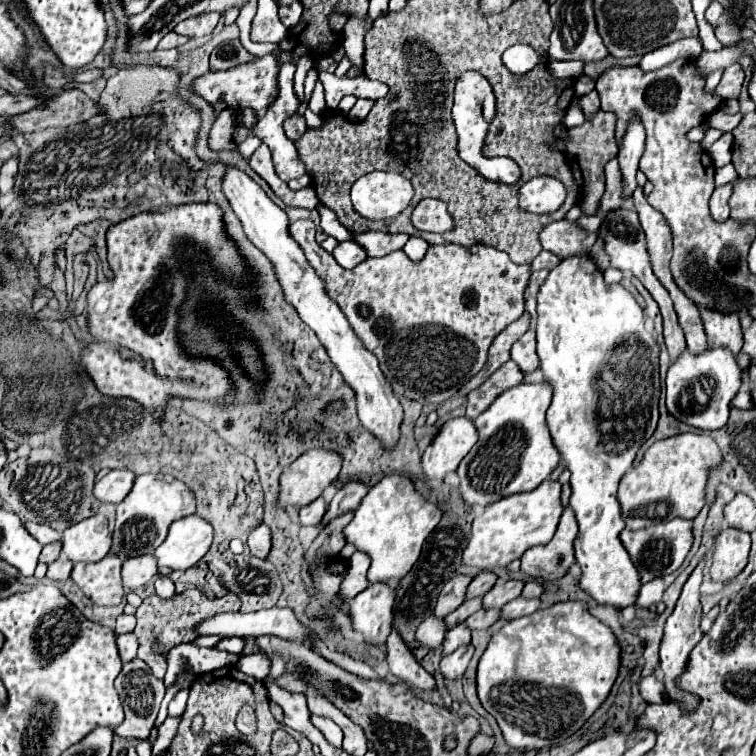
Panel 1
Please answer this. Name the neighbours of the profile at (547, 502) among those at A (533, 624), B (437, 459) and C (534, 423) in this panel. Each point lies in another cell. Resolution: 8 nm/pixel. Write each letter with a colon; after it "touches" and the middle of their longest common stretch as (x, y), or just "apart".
A: apart
B: apart
C: touches (514, 494)

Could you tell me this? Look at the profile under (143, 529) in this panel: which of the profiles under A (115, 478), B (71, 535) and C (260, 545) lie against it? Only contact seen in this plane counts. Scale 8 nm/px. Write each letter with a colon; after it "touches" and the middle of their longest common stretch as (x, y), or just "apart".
A: touches (128, 492)
B: touches (111, 542)
C: apart

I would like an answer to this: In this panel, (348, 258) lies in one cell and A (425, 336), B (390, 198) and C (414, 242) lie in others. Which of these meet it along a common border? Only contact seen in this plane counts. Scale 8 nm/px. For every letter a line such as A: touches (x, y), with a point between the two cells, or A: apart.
A: touches (345, 267)
B: apart
C: apart

